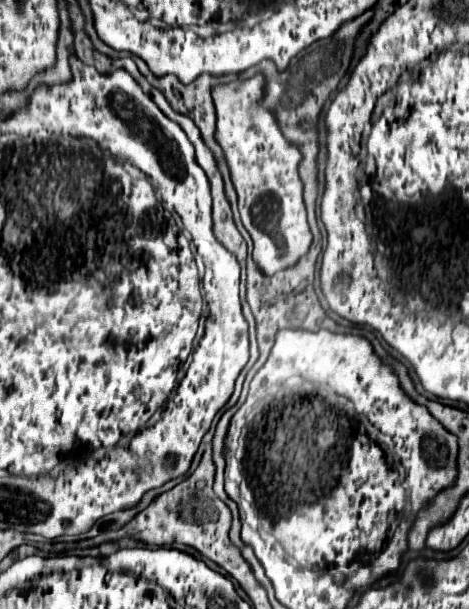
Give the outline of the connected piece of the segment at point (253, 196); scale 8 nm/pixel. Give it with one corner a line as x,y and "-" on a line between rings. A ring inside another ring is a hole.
261,76
219,84
213,88
213,102
217,108
215,138
223,148
231,170
231,180
239,196
241,222
253,240
253,260
263,274
271,276
307,254
311,232
303,204
303,184
297,176
301,156
297,150
289,150
273,114
257,102
261,88

